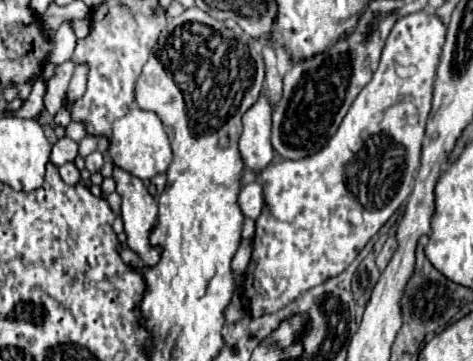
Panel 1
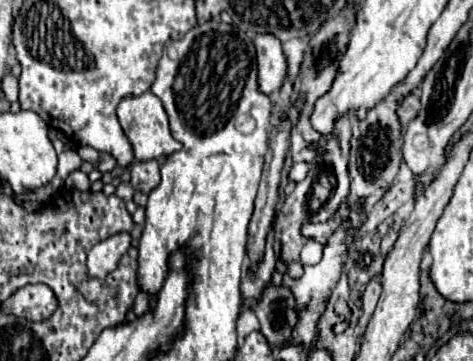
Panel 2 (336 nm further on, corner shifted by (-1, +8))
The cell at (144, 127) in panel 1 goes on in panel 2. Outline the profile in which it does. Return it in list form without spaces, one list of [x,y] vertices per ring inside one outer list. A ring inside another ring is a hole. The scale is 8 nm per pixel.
[[[145,92],[137,98],[133,98],[133,96],[125,98],[117,108],[117,116],[119,116],[119,122],[121,122],[121,128],[123,128],[125,136],[129,138],[129,142],[133,146],[137,162],[159,160],[161,156],[169,156],[169,154],[177,152],[181,148],[181,144],[177,140],[173,140],[163,104],[153,92]]]

